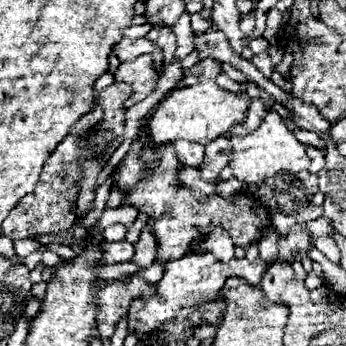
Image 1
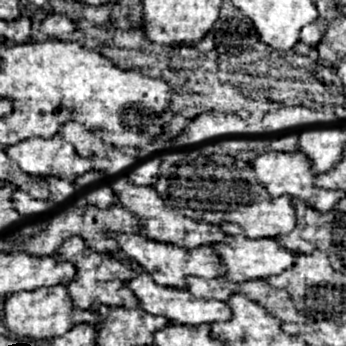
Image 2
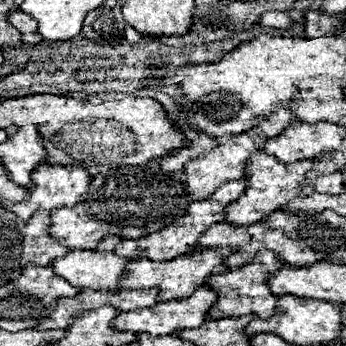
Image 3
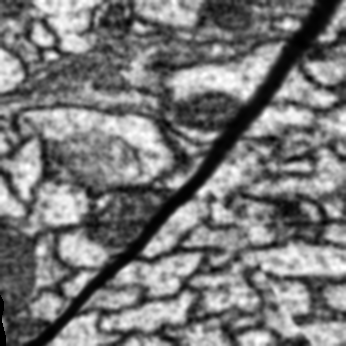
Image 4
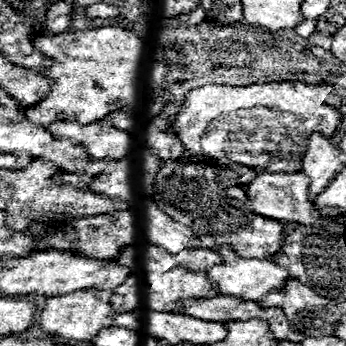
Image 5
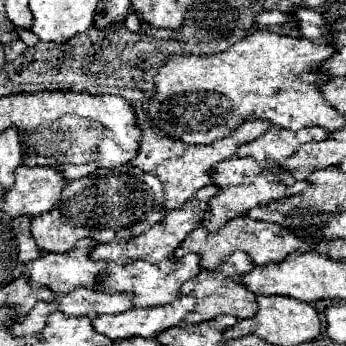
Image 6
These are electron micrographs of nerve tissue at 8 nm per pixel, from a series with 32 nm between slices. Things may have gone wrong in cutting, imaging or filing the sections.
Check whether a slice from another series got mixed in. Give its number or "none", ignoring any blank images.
1

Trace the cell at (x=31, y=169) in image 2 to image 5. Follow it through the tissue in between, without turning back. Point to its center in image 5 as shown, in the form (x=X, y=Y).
(x=102, y=142)

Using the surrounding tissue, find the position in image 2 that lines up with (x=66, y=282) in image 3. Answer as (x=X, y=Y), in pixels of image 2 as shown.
(x=284, y=273)

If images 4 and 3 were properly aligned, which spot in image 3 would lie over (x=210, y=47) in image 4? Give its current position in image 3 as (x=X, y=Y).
(x=193, y=49)

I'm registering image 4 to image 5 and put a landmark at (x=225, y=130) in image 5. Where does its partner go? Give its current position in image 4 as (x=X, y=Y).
(x=118, y=158)

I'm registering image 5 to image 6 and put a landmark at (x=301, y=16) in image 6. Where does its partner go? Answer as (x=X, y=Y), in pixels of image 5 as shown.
(x=73, y=9)

